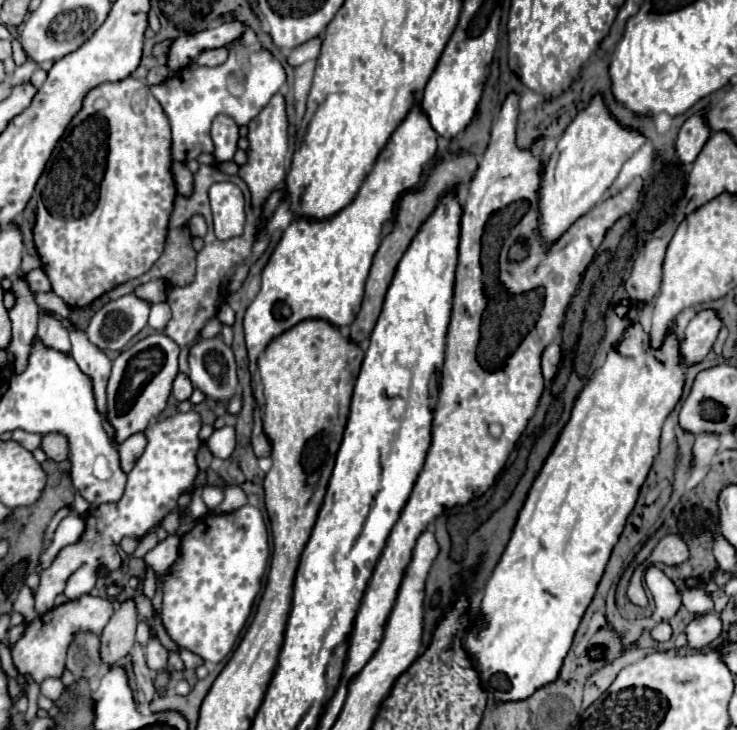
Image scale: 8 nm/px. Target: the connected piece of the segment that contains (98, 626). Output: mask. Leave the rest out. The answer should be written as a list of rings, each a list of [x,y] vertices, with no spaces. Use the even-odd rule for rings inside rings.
[[[90,594],[80,596],[76,600],[70,600],[58,608],[52,608],[50,612],[44,612],[42,616],[38,616],[34,622],[30,622],[26,626],[24,636],[12,648],[14,666],[18,668],[20,674],[30,674],[38,684],[48,676],[60,678],[62,670],[64,670],[66,650],[72,640],[72,634],[76,630],[92,630],[92,632],[100,634],[102,628],[108,624],[112,612],[114,612],[114,608],[108,598],[100,598],[100,596],[94,598]]]

